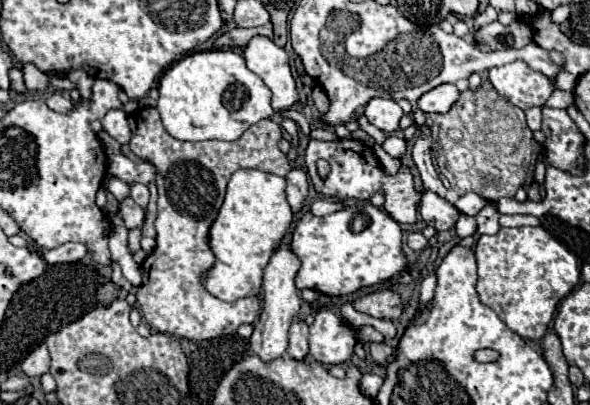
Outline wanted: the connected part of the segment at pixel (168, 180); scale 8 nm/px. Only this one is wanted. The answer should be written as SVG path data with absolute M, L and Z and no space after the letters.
M142 107L132 113L130 149L134 155L148 159L158 167L158 217L156 217L156 249L140 265L142 285L136 293L144 321L168 335L190 341L206 341L232 335L242 323L254 323L260 315L258 297L242 297L234 303L210 295L202 279L214 267L214 253L208 245L210 227L222 207L226 185L238 169L260 169L274 175L288 173L288 159L278 149L282 129L272 119L252 125L236 141L178 141L164 129L154 107Z

